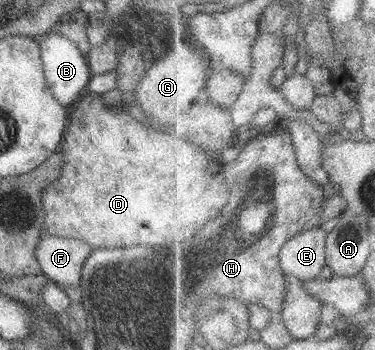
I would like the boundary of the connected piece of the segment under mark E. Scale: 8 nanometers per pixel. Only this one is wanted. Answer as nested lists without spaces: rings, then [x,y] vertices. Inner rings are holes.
[[[313,228],[308,231],[303,231],[301,234],[291,239],[283,248],[282,265],[285,270],[285,278],[287,282],[313,281],[314,279],[322,278],[322,272],[328,265],[328,236],[327,230],[321,228]]]

